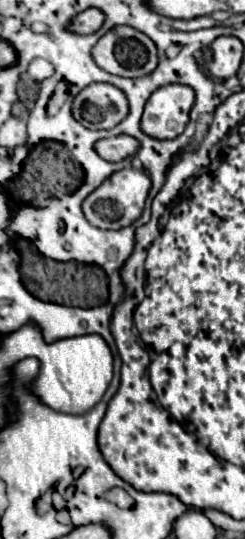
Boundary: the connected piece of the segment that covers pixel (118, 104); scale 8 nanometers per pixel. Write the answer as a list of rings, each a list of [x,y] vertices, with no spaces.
[[[90,84],[74,98],[72,114],[90,130],[110,130],[128,116],[128,98],[112,84]]]

